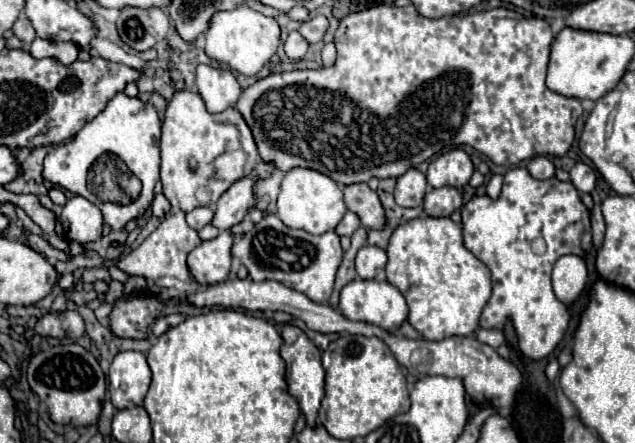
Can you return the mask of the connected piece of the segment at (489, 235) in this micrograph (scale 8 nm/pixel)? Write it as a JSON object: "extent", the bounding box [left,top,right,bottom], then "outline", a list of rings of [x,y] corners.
{"extent":[462,167,592,359],"outline":[[[512,167],[504,175],[502,193],[498,199],[490,199],[488,195],[476,195],[462,207],[462,223],[464,223],[464,245],[472,251],[482,263],[492,271],[492,297],[486,303],[480,327],[502,329],[506,319],[512,319],[514,329],[518,333],[520,351],[530,359],[548,357],[556,345],[564,339],[564,333],[570,325],[568,307],[556,299],[552,291],[550,273],[554,263],[562,255],[580,255],[586,257],[592,249],[592,227],[590,227],[590,211],[582,205],[578,191],[568,181],[558,181],[556,177],[538,181],[528,169]]]}

